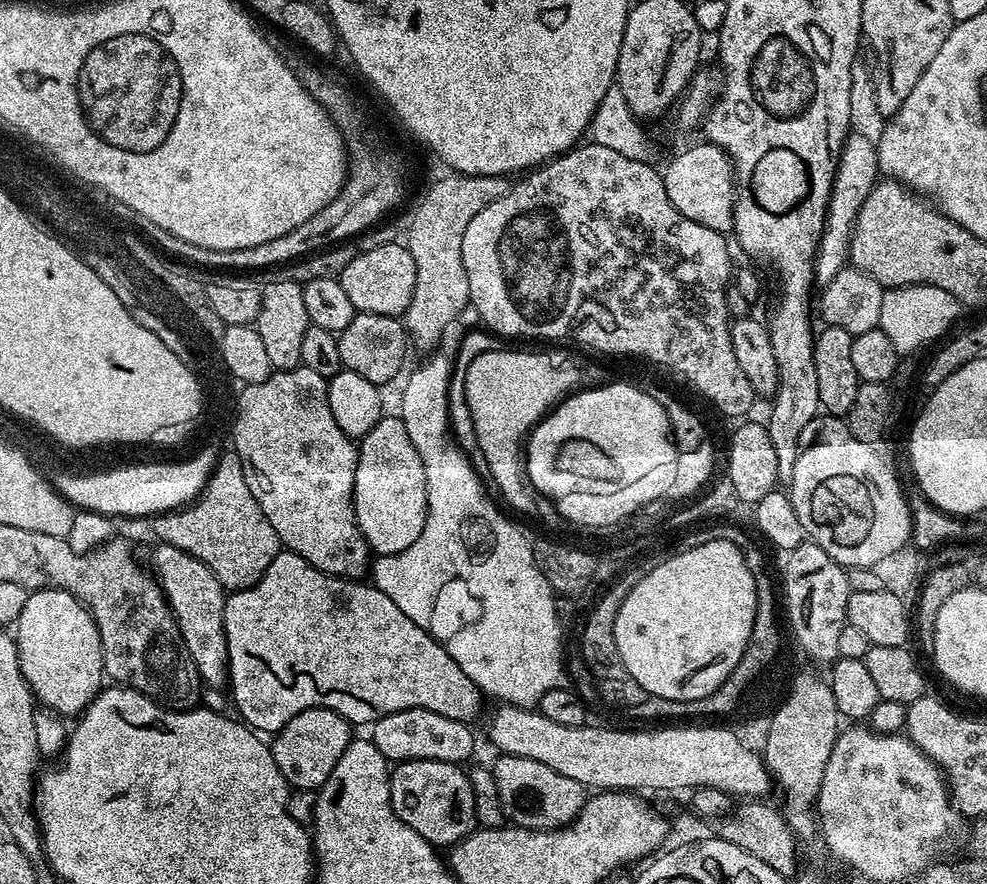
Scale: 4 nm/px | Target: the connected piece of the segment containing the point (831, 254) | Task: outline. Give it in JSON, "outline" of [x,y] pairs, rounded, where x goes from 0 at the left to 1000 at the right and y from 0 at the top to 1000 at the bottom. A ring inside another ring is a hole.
{"outline":[[[860,150],[851,169],[846,201],[843,204],[842,224],[839,226],[838,249],[834,267],[830,271],[830,281],[827,283],[824,316],[828,322],[839,321],[845,311],[858,300],[859,276],[869,238],[872,236],[873,229],[880,222],[886,208],[889,207],[890,198],[888,164],[869,150]]]}

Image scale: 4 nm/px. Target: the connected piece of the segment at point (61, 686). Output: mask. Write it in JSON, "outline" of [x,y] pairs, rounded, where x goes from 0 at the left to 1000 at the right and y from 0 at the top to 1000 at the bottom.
{"outline":[[[62,665],[29,669],[26,686],[16,700],[14,718],[22,762],[44,800],[53,801],[65,812],[76,811],[102,783],[107,766],[99,708],[75,672]]]}

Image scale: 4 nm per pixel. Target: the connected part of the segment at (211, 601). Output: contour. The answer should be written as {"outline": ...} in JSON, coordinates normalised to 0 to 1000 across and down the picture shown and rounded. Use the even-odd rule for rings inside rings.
{"outline":[[[159,614],[154,624],[153,646],[162,657],[162,666],[174,687],[178,707],[182,710],[184,726],[188,726],[188,735],[193,735],[193,744],[201,758],[204,770],[215,778],[227,778],[231,771],[231,736],[229,735],[229,717],[227,716],[227,681],[229,666],[223,662],[221,654],[201,631],[188,627],[171,615]]]}

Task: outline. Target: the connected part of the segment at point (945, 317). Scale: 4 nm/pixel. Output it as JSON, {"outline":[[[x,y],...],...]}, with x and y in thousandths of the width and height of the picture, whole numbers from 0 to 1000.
{"outline":[[[923,321],[917,326],[899,327],[894,337],[894,360],[892,371],[906,387],[906,396],[910,400],[924,400],[927,394],[940,389],[943,385],[951,386],[956,374],[975,353],[974,345],[958,328],[941,321]]]}

